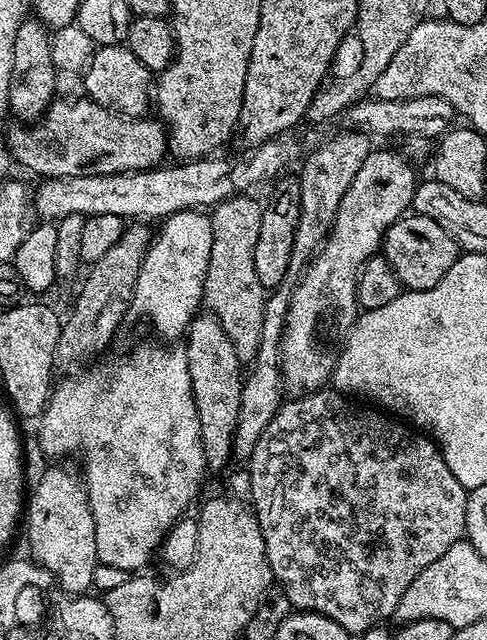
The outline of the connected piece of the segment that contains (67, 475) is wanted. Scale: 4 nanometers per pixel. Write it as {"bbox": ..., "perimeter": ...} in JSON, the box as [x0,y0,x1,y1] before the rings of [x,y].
{"bbox":[25,463,99,595],"perimeter":[[[55,463],[39,477],[35,486],[30,486],[29,496],[25,501],[25,521],[27,517],[27,545],[31,548],[30,556],[43,565],[54,577],[62,592],[67,595],[83,595],[88,592],[91,580],[95,577],[95,569],[99,565],[97,559],[97,531],[93,523],[93,511],[87,502],[87,491],[83,478],[78,472],[66,469],[66,464]]]}

